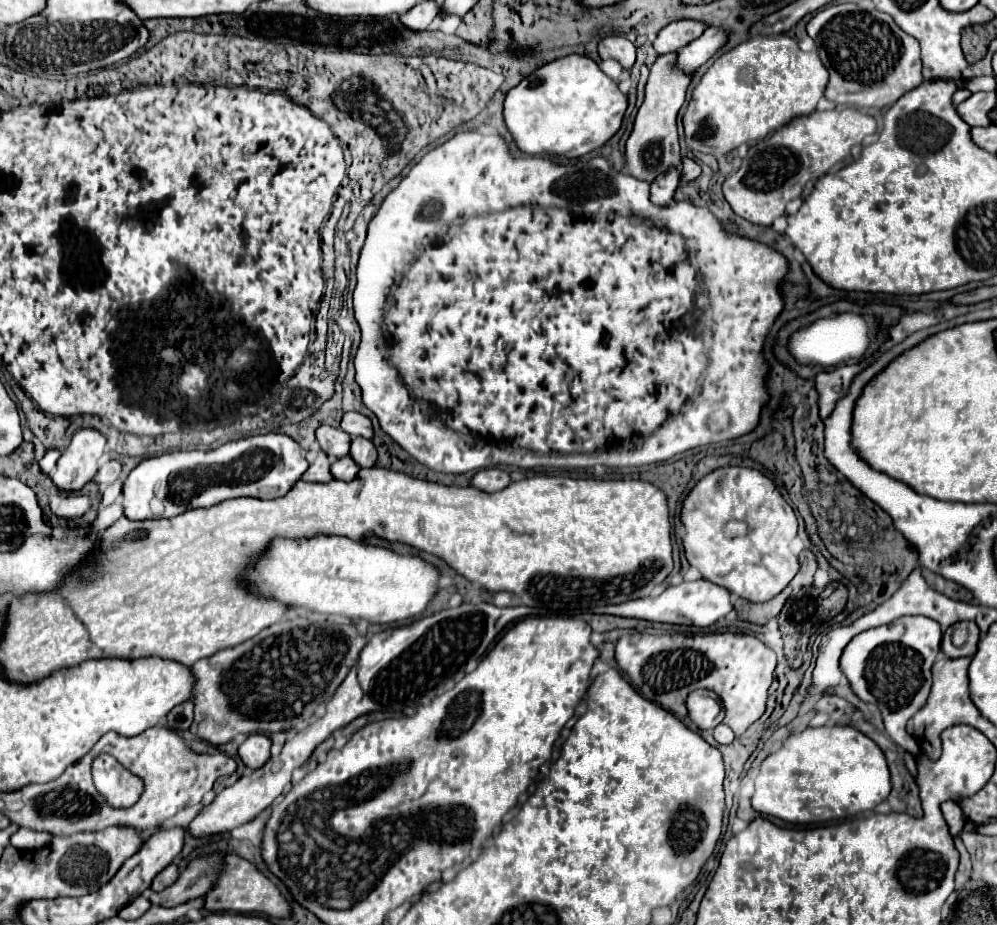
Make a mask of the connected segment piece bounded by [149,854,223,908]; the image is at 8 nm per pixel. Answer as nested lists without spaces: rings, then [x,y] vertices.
[[[213,854],[207,858],[193,860],[171,888],[165,888],[163,892],[151,892],[149,896],[151,904],[173,908],[187,900],[201,898],[211,888],[215,880],[215,872],[221,864],[221,858],[223,854]]]

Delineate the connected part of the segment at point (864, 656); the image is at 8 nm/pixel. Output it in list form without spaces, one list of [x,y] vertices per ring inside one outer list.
[[[903,616],[887,626],[879,626],[863,632],[863,636],[855,636],[841,656],[841,670],[847,676],[853,692],[863,702],[879,706],[887,734],[913,756],[917,756],[919,746],[911,736],[907,736],[905,726],[927,702],[933,680],[931,668],[939,650],[941,628],[935,620],[925,616]]]

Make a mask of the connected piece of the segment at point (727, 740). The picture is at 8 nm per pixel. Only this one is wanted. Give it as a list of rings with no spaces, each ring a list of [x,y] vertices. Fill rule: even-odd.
[[[719,724],[715,730],[713,730],[713,738],[719,742],[719,744],[731,744],[733,742],[733,730],[727,726],[727,724]]]

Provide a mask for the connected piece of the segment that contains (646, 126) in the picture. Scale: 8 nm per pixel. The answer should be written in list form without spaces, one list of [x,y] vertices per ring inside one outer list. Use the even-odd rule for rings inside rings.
[[[677,52],[659,54],[651,66],[651,74],[645,86],[645,100],[635,116],[633,132],[625,146],[625,160],[631,176],[639,180],[655,180],[671,166],[681,164],[679,140],[677,140],[677,112],[685,102],[687,86],[693,80],[693,72],[677,68]]]

